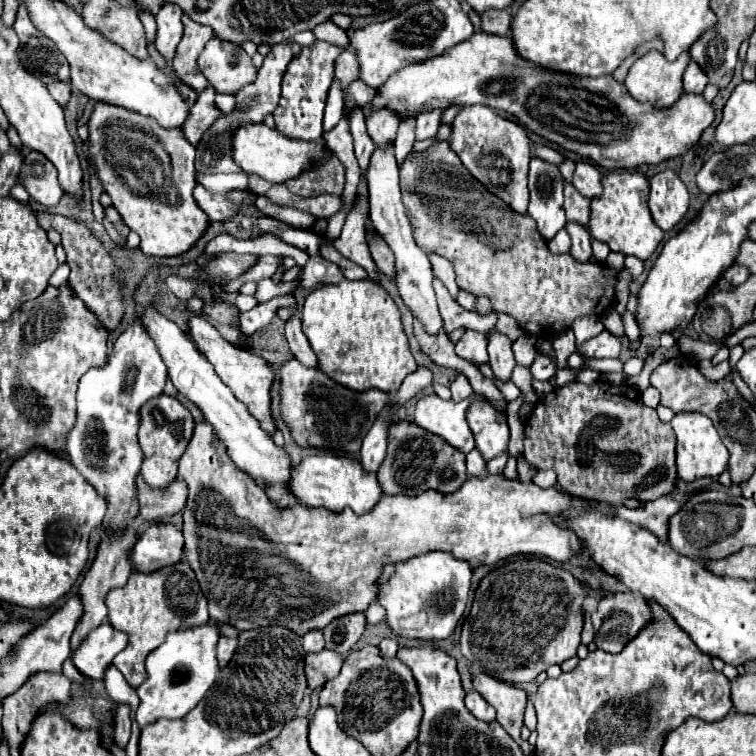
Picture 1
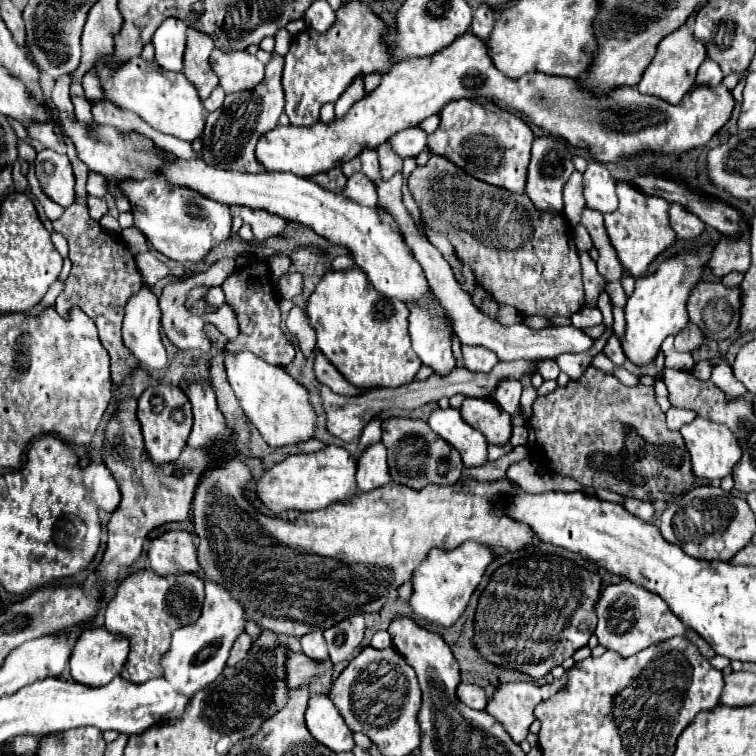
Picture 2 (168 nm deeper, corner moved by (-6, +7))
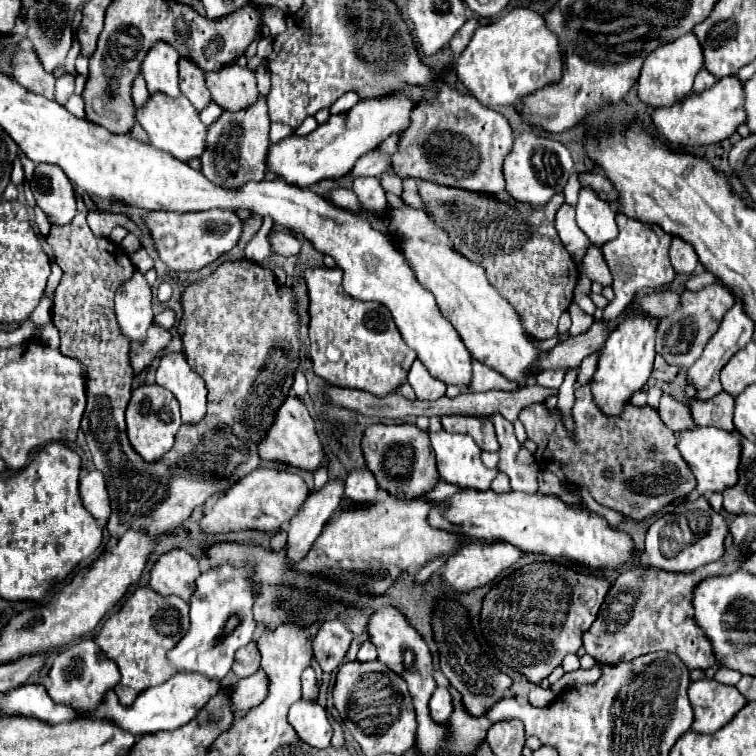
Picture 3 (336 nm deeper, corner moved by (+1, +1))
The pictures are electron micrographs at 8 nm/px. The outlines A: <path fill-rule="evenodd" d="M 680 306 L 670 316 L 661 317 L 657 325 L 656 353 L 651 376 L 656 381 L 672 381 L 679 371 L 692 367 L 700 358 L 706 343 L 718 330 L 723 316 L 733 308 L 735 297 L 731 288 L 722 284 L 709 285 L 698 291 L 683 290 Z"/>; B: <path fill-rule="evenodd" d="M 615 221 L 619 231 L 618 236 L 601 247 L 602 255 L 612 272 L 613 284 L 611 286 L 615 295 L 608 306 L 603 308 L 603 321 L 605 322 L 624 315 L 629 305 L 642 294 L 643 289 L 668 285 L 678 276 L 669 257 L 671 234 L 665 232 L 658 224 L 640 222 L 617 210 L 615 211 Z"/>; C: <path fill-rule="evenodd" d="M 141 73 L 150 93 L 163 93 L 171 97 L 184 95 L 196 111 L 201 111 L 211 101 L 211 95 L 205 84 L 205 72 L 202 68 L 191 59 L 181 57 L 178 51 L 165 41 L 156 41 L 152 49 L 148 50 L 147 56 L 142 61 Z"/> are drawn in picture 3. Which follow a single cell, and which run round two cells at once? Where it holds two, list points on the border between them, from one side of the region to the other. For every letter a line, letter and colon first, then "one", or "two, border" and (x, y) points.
A: two, border (657, 354), (659, 353), (667, 361), (682, 369)
B: one
C: two, border (180, 56), (177, 66), (178, 87), (181, 94)

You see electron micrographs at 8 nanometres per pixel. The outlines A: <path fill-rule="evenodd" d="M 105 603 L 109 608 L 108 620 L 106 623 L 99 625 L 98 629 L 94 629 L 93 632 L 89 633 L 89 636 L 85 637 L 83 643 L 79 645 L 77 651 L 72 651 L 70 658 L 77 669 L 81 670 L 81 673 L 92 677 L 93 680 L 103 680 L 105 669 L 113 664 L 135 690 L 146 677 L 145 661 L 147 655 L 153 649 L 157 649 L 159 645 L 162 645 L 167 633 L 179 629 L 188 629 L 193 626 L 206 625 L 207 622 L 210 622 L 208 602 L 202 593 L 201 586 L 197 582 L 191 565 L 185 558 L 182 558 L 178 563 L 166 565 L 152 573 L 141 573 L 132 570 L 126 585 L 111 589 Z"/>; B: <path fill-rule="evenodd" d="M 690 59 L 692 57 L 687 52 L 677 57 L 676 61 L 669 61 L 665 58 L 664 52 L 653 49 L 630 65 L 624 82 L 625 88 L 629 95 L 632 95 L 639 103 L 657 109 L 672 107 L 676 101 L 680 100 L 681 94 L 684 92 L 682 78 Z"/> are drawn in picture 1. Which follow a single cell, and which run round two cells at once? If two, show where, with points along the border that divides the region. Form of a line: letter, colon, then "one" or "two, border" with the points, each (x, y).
A: two, border (106, 621), (127, 635), (126, 645), (112, 659), (112, 663)
B: one

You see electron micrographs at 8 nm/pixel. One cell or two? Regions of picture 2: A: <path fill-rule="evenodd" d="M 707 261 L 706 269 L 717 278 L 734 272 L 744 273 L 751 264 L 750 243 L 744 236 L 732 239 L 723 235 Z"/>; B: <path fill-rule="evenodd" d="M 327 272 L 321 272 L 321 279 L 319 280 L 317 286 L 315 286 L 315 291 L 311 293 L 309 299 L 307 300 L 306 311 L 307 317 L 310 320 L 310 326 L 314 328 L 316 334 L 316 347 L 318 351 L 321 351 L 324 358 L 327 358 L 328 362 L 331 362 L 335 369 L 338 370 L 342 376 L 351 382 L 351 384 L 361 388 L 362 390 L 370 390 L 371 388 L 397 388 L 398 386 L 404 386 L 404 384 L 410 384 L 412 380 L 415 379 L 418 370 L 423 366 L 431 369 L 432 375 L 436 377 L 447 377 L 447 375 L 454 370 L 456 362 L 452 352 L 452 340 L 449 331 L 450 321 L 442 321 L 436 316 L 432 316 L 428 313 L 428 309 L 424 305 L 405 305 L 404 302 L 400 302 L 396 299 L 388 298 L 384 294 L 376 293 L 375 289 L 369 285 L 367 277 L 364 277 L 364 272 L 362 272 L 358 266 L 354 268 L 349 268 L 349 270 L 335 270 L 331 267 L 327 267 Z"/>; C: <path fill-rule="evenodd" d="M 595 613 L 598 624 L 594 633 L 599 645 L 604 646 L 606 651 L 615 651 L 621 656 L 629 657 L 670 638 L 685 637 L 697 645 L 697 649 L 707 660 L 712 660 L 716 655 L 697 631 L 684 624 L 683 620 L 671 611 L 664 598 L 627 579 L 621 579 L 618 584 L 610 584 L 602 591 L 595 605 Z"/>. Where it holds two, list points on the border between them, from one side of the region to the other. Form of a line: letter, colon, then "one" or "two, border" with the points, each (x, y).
A: one
B: two, border (408, 305), (407, 329), (411, 348), (421, 363)
C: one

